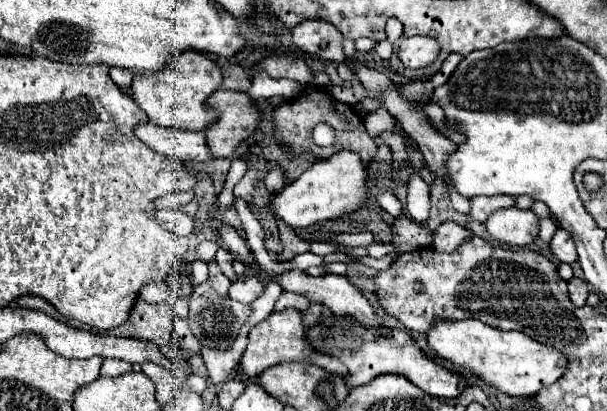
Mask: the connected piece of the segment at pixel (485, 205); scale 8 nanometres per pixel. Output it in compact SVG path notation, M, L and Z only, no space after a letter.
M475 197L471 199L471 217L485 223L493 211L513 205L515 205L515 197Z

